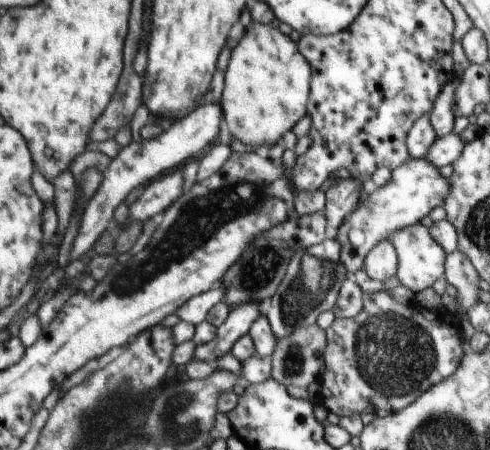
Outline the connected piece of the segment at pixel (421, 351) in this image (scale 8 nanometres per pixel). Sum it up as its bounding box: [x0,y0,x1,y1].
[318,290,463,415]

